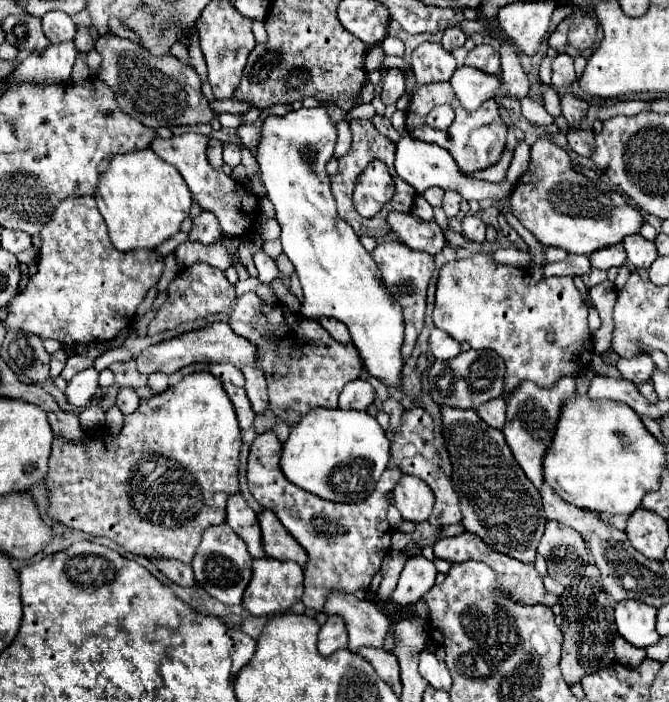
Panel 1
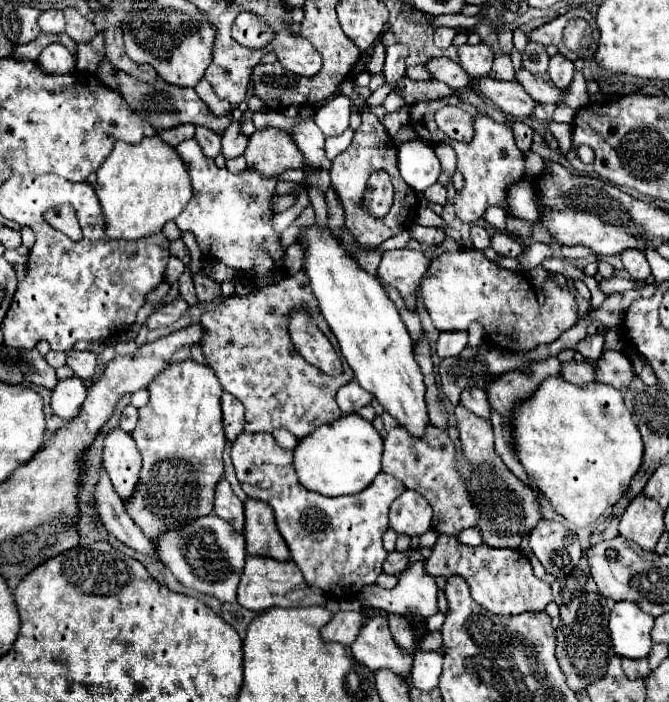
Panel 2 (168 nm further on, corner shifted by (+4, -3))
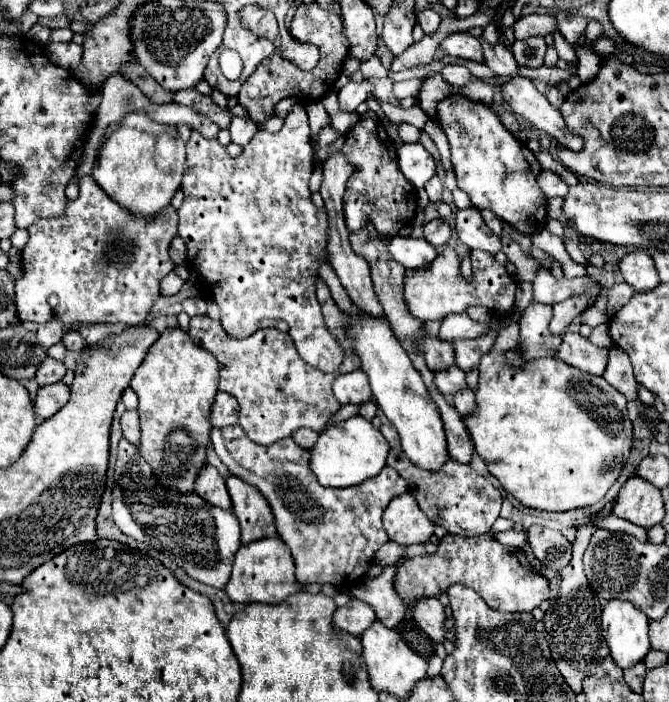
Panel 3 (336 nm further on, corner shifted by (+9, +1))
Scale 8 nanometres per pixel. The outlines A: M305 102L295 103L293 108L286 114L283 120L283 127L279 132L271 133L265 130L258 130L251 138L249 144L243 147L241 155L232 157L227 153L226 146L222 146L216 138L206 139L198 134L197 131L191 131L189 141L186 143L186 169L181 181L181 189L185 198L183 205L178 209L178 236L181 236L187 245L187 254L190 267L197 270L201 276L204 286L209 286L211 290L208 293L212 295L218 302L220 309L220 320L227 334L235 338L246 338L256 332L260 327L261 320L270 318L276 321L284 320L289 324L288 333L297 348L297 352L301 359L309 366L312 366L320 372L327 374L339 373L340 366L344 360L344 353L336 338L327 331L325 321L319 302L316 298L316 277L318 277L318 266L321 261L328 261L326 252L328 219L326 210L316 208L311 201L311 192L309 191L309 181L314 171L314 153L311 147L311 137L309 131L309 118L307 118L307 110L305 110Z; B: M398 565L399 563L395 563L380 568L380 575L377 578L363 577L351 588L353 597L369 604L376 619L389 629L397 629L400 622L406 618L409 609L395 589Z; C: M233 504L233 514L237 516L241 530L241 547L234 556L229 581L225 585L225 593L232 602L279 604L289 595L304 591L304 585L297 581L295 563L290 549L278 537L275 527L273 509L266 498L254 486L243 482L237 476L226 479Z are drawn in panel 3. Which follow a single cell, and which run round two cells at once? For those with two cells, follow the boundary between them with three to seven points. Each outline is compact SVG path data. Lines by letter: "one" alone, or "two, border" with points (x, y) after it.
A: one
B: one
C: two, border (277, 537), (264, 537), (242, 545)

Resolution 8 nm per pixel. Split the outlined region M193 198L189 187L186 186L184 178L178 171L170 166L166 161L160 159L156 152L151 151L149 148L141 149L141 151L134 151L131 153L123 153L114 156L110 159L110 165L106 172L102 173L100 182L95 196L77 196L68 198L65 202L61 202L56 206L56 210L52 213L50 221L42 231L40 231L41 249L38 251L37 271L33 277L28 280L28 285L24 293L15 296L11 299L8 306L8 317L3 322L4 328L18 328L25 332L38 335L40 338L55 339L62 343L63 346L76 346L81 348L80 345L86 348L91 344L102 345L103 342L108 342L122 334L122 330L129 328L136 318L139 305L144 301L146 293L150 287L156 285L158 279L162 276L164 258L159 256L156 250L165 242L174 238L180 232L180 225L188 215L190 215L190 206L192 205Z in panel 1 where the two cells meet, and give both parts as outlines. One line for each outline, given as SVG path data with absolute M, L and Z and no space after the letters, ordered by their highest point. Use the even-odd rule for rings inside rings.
M149 148L111 158L93 199L105 222L110 242L123 254L137 250L156 251L174 238L180 232L182 221L190 215L193 202L182 175Z
M93 196L68 198L56 206L50 221L40 231L41 249L38 251L37 271L28 280L24 293L11 299L4 328L18 328L38 335L40 338L55 339L63 346L91 344L102 345L122 334L136 318L139 305L144 301L150 287L162 276L164 258L155 250L137 250L123 254L115 250Z

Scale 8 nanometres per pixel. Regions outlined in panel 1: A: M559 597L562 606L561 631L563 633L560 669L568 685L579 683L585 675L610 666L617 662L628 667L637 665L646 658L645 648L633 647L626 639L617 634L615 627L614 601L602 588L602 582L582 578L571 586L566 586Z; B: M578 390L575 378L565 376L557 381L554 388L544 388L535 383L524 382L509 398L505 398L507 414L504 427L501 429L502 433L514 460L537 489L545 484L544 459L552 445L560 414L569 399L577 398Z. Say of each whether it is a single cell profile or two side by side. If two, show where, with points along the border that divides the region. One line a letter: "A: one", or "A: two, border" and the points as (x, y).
A: two, border (617, 634), (612, 642), (615, 661)
B: one

